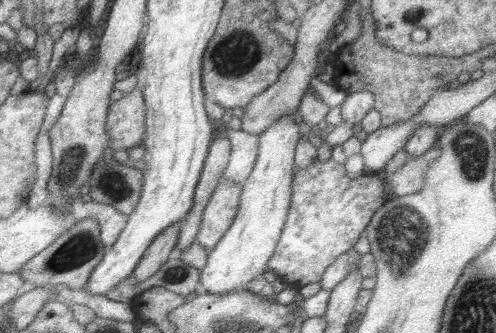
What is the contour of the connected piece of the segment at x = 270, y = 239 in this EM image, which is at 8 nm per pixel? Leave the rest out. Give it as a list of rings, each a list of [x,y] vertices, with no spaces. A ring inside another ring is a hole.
[[[283,114],[279,118],[275,118],[275,122],[265,128],[265,132],[259,134],[259,150],[257,150],[257,162],[253,166],[253,172],[249,174],[249,178],[241,184],[241,200],[239,200],[239,210],[237,216],[233,220],[233,224],[229,226],[229,230],[225,232],[225,236],[221,236],[221,240],[215,244],[215,248],[209,252],[207,256],[207,264],[203,266],[201,278],[199,278],[199,288],[201,292],[211,292],[213,296],[223,296],[227,292],[241,292],[247,290],[249,282],[259,278],[265,270],[267,270],[267,262],[275,252],[275,246],[281,238],[287,214],[289,214],[289,204],[291,204],[291,184],[293,184],[293,154],[295,154],[295,146],[303,140],[305,128],[299,122],[299,118],[295,114]]]

